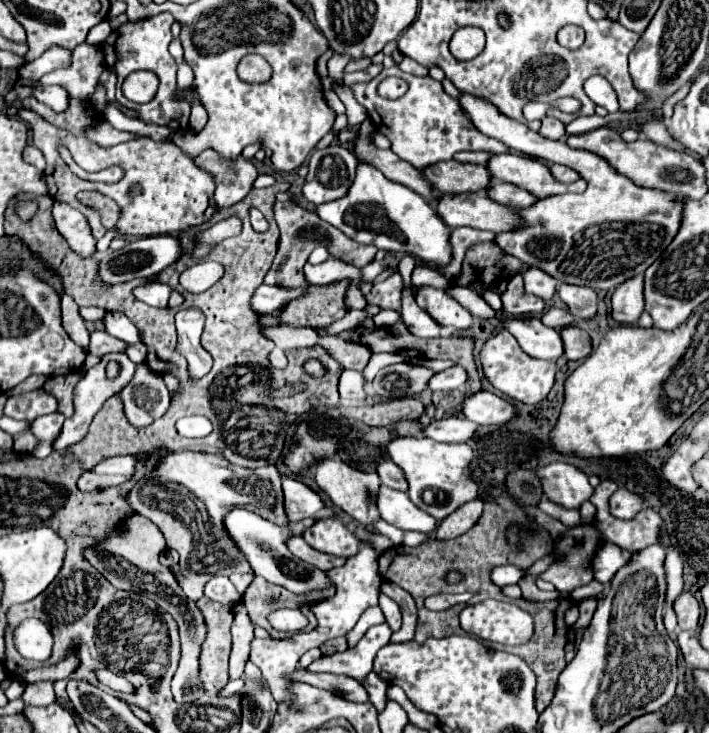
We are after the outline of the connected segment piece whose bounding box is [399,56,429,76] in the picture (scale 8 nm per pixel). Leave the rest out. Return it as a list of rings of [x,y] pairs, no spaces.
[[[405,56],[402,62],[399,64],[399,68],[406,73],[418,75],[418,76],[426,76],[429,72],[429,69],[418,64],[411,58]]]

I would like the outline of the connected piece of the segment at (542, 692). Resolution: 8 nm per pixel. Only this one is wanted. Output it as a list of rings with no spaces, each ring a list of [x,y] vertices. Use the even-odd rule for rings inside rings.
[[[524,598],[520,600],[514,600],[522,610],[526,610],[528,614],[534,616],[534,624],[536,624],[536,632],[534,632],[534,638],[518,648],[518,654],[520,658],[524,658],[528,662],[528,666],[532,668],[532,672],[536,674],[538,678],[538,688],[536,688],[536,710],[542,712],[552,696],[554,696],[554,688],[556,688],[556,680],[560,676],[560,672],[564,670],[566,666],[566,660],[564,660],[564,644],[566,644],[566,636],[568,636],[568,626],[564,622],[564,612],[570,608],[570,606],[576,606],[580,602],[574,602],[574,600],[562,600],[562,602],[546,602],[546,604],[540,604],[540,602],[526,602]],[[562,606],[562,612],[558,610]]]

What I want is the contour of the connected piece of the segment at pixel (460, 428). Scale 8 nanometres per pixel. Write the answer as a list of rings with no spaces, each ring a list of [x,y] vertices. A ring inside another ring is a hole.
[[[450,416],[450,418],[434,420],[430,426],[424,428],[424,434],[438,442],[468,442],[476,434],[476,430],[478,424],[470,422],[468,418]]]

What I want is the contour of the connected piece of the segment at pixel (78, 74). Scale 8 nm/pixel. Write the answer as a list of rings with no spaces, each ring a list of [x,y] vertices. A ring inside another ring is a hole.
[[[80,44],[72,52],[72,64],[68,68],[42,76],[42,82],[64,84],[64,88],[68,88],[72,98],[80,98],[88,102],[104,70],[106,70],[106,62],[102,50],[92,48],[88,44]]]

